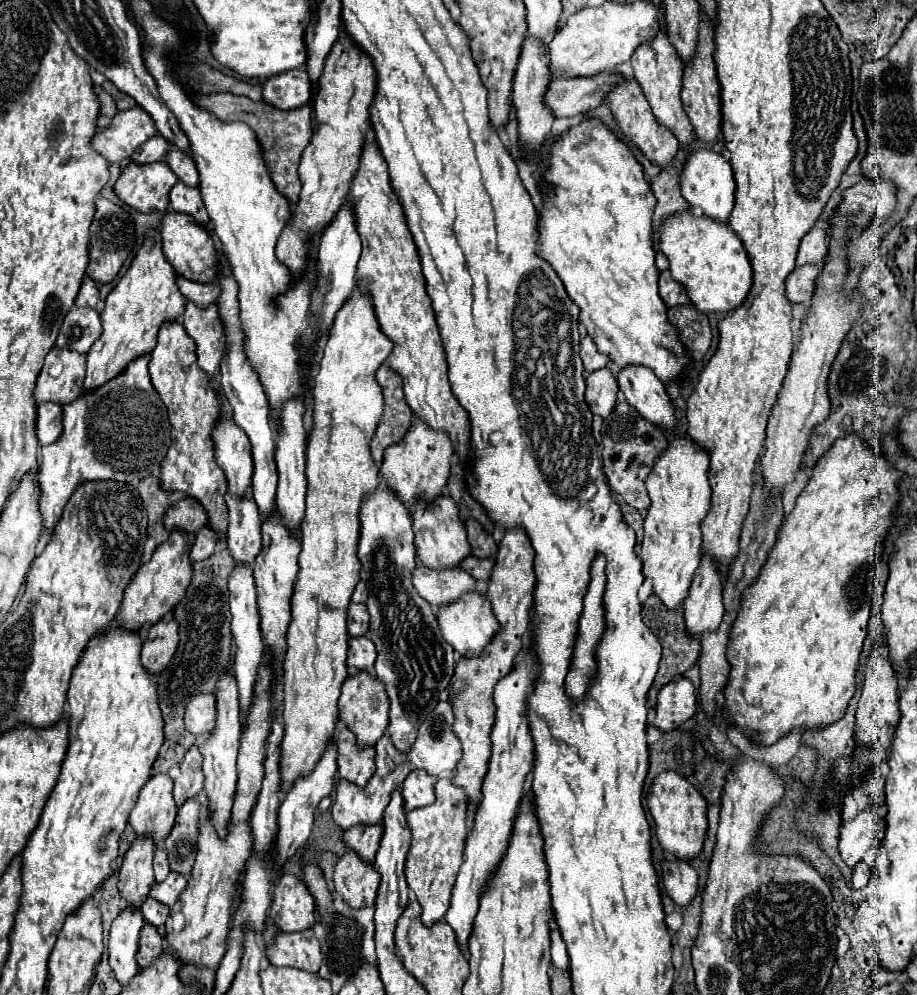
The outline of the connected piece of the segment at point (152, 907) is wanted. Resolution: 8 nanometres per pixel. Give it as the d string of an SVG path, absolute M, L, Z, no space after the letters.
M145 899L141 905L141 913L143 913L145 923L149 923L153 927L161 927L161 925L165 925L165 921L169 917L169 907L161 905L159 901Z

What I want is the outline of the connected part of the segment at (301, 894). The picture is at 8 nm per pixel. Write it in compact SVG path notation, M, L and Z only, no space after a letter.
M291 873L275 883L269 917L281 931L303 931L315 923L315 901L307 885Z

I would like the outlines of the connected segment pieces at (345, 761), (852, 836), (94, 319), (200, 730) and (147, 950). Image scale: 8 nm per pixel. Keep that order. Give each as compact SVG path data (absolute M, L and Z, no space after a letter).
M343 729L335 737L337 745L337 775L353 781L355 785L367 785L369 777L375 769L375 749L373 747L357 747L355 733Z
M865 809L851 823L841 827L841 835L839 835L841 859L849 867L855 867L865 855L865 851L875 843L875 839L881 841L883 835L885 835L885 821L879 819L879 811Z
M71 307L55 345L73 349L77 353L87 353L91 345L101 337L101 331L101 319L95 309Z
M199 693L195 695L189 705L185 707L185 727L193 735L203 735L213 729L213 715L215 715L215 695Z
M143 925L141 939L139 939L139 951L137 951L137 957L135 957L137 965L141 969L149 967L161 955L161 949L163 949L163 939L161 939L159 931L149 927L149 925Z

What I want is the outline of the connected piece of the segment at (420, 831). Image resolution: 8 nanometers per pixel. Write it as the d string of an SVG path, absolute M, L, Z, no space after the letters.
M439 779L435 785L437 799L429 807L413 809L407 813L407 825L411 831L411 845L405 859L405 877L409 889L413 889L423 915L421 921L429 927L443 919L449 909L451 889L463 861L463 847L467 837L467 797L465 791L455 787L451 779Z

